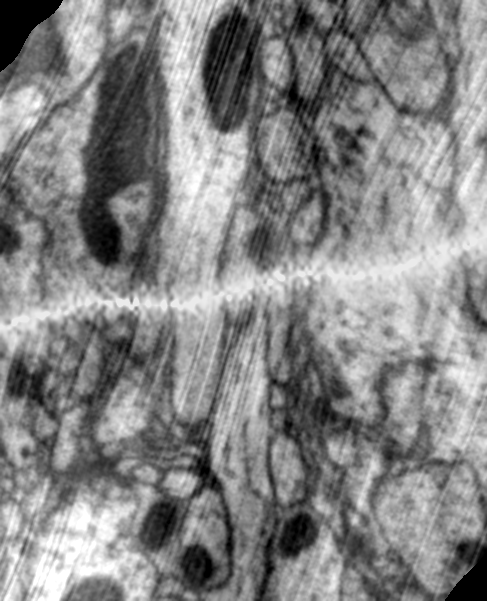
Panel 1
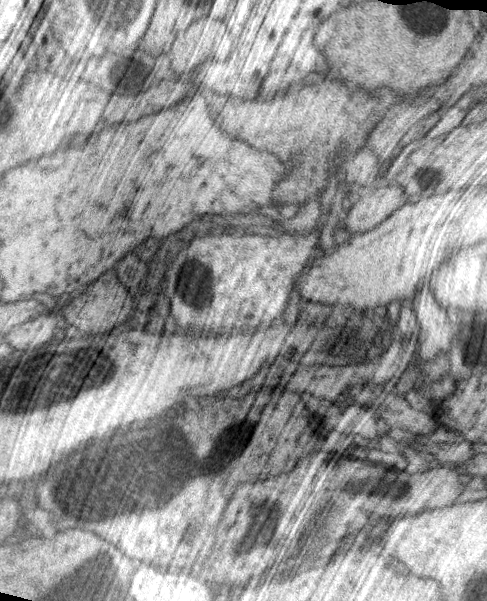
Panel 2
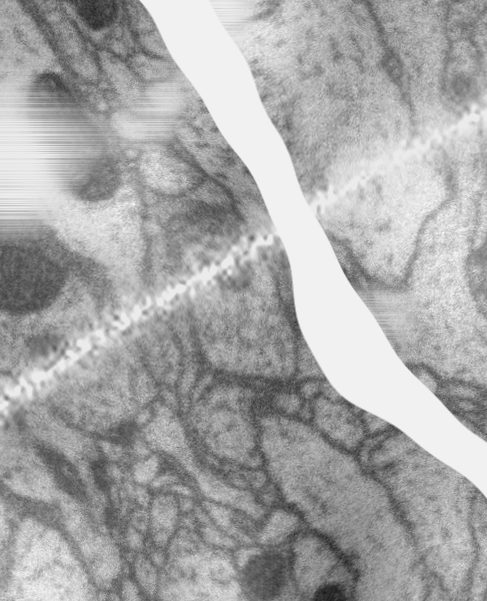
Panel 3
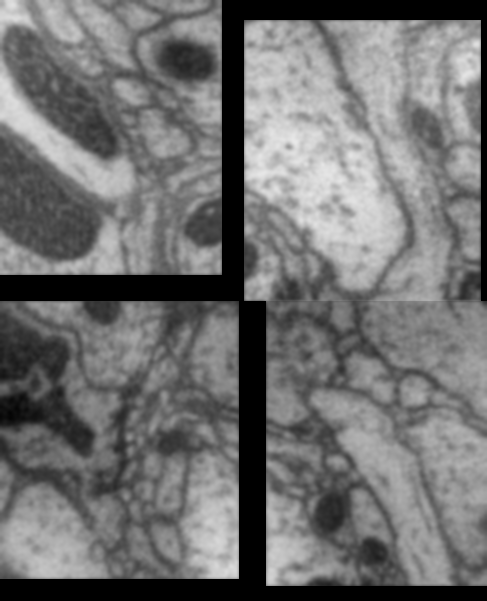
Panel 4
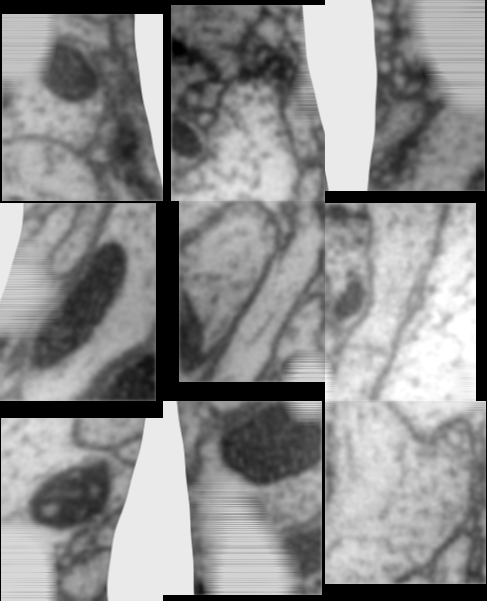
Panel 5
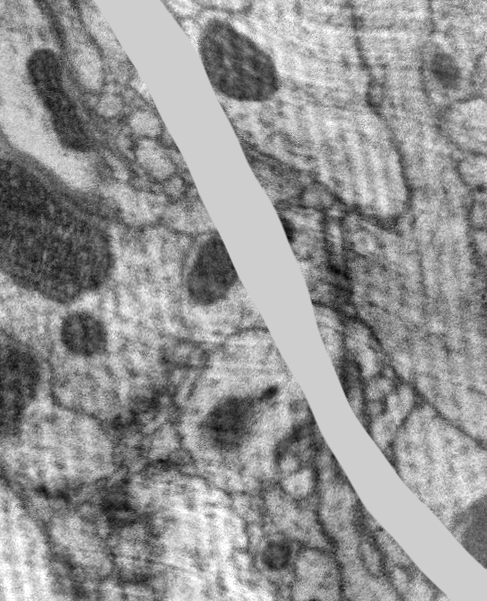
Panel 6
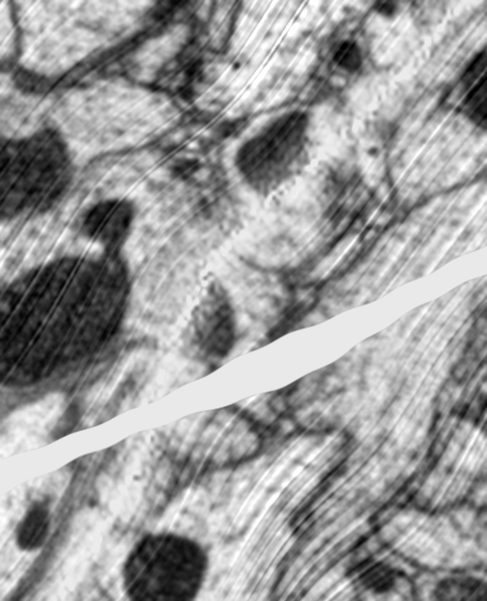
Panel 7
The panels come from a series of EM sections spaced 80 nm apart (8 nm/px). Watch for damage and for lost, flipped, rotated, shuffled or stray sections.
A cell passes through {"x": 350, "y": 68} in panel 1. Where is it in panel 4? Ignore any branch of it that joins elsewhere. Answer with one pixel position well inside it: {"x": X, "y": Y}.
{"x": 139, "y": 19}

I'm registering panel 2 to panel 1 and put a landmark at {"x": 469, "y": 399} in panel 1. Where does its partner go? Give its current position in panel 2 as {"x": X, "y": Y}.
{"x": 253, "y": 62}

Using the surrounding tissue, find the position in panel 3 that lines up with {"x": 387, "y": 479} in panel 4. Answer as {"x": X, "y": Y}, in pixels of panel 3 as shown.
{"x": 347, "y": 520}

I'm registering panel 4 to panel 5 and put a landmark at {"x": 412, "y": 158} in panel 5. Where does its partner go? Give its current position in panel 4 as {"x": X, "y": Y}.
{"x": 96, "y": 556}

